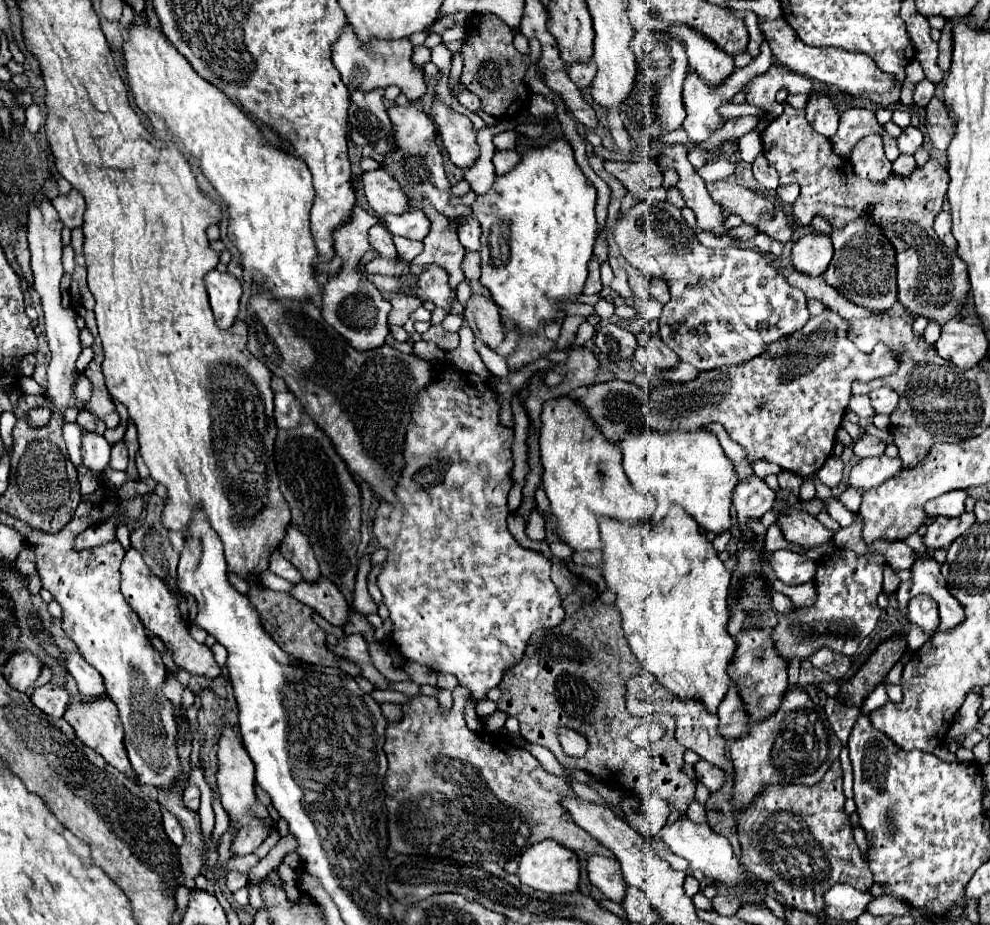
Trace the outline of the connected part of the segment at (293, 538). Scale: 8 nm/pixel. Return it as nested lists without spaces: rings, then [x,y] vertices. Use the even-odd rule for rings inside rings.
[[[290,527],[286,529],[286,535],[282,539],[280,545],[282,555],[302,573],[302,579],[308,583],[314,583],[316,579],[320,579],[320,569],[318,569],[318,561],[312,555],[308,537],[304,537],[298,529]]]

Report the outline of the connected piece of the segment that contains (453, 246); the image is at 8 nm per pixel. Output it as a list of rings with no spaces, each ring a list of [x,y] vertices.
[[[422,201],[424,215],[432,221],[432,231],[424,239],[424,249],[422,253],[412,261],[412,265],[426,265],[426,263],[436,263],[442,269],[450,273],[450,283],[452,287],[458,287],[458,283],[464,281],[464,273],[460,269],[462,257],[464,257],[464,247],[460,247],[460,241],[456,233],[452,231],[452,225],[448,223],[450,219],[438,213],[430,201]]]

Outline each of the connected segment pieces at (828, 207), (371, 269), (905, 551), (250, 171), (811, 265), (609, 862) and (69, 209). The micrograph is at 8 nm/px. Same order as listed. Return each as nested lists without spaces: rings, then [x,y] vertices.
[[[786,105],[784,113],[762,131],[762,147],[768,163],[780,175],[780,185],[800,185],[794,215],[802,225],[810,225],[812,217],[822,215],[832,227],[842,227],[856,219],[860,211],[872,209],[874,223],[884,229],[886,239],[896,247],[898,301],[908,309],[908,313],[938,325],[952,319],[966,319],[962,309],[970,293],[966,263],[936,239],[932,227],[948,189],[948,173],[938,161],[930,159],[922,169],[914,169],[910,177],[890,175],[880,185],[856,179],[850,161],[840,159],[832,151],[832,143],[824,139],[824,135],[812,131],[804,119],[804,109],[794,109],[790,105]]]
[[[376,257],[374,261],[370,261],[366,265],[368,273],[380,273],[380,275],[396,275],[400,277],[406,269],[404,269],[404,261],[400,259],[384,259],[384,257]]]
[[[878,541],[876,543],[876,549],[888,559],[888,565],[892,569],[910,569],[916,561],[916,553],[902,541],[892,541],[892,543],[886,543],[886,541]]]
[[[132,23],[126,27],[128,37],[122,43],[126,59],[128,85],[132,89],[136,105],[150,117],[158,133],[166,133],[184,143],[186,151],[200,163],[202,173],[226,201],[230,211],[230,241],[240,251],[240,263],[246,273],[252,275],[256,287],[272,291],[276,297],[310,299],[320,293],[312,261],[316,259],[316,245],[310,233],[310,209],[314,203],[314,185],[308,165],[292,151],[284,151],[264,139],[258,123],[242,113],[220,89],[200,79],[184,55],[164,37],[160,29],[152,29],[148,23]]]
[[[822,233],[802,235],[792,245],[792,265],[806,275],[822,275],[832,259],[832,241]]]
[[[592,855],[588,859],[588,875],[590,875],[590,883],[594,887],[598,887],[606,899],[610,899],[614,903],[624,901],[626,881],[622,877],[622,871],[620,871],[620,865],[616,863],[616,859]]]
[[[72,189],[68,195],[58,195],[56,199],[52,199],[52,205],[58,211],[64,227],[68,229],[82,227],[82,215],[84,215],[86,203],[84,203],[84,197],[76,189]]]

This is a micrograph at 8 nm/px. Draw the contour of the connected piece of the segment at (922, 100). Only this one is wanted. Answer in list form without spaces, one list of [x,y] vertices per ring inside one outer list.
[[[922,79],[918,85],[916,85],[916,89],[914,89],[914,101],[916,101],[916,105],[918,107],[926,107],[928,103],[930,103],[930,99],[932,99],[932,95],[934,95],[934,83],[930,83],[928,79]]]

